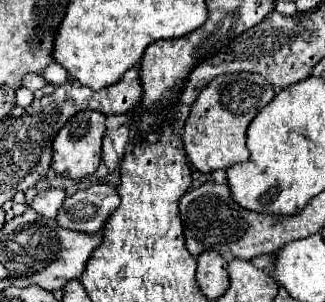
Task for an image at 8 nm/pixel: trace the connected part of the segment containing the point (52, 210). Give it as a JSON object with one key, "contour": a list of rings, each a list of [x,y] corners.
{"contour":[[[46,189],[46,191],[38,191],[38,195],[28,203],[38,215],[54,219],[54,215],[58,213],[58,207],[62,207],[66,199],[64,189]]]}

